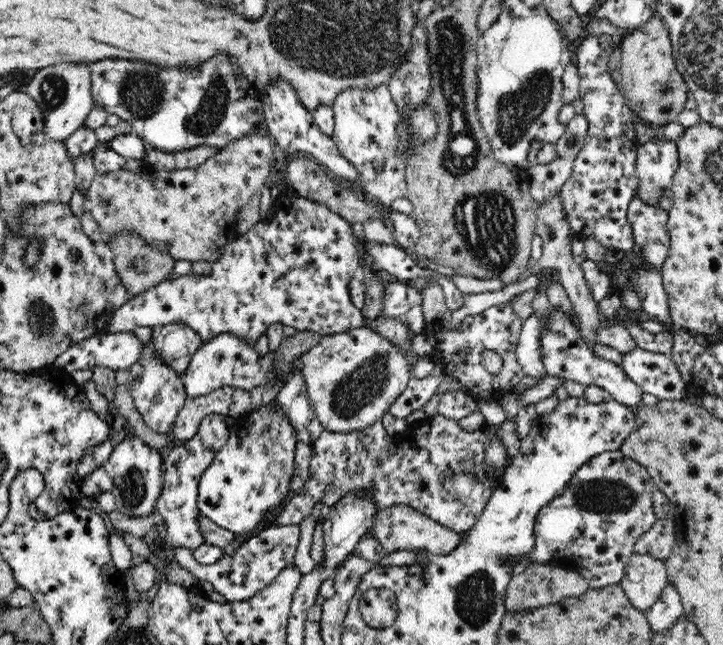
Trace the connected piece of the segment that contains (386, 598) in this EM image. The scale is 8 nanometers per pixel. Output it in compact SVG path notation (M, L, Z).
M386 587L363 590L359 598L359 611L372 628L388 628L396 620L399 611L396 595Z

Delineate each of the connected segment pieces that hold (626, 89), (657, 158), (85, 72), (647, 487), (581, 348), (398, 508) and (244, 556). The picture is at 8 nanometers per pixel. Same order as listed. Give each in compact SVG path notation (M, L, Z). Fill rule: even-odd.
M654 16L638 30L628 31L620 40L620 72L624 79L619 88L635 114L655 125L676 122L682 112L689 89L675 67L669 32L662 19Z
M672 140L640 144L637 153L637 197L646 206L658 208L662 192L671 188L674 173L679 165L676 143Z
M60 62L60 64L51 64L44 68L36 69L36 73L32 74L32 79L26 86L22 88L34 98L38 103L38 107L44 113L44 133L54 140L66 140L70 134L77 131L82 125L85 124L88 113L93 109L93 80L92 69L90 65L84 62Z
M609 450L586 460L586 464L574 472L565 487L560 496L552 498L539 511L534 525L535 543L527 554L527 560L580 572L592 589L618 585L622 581L626 564L634 553L633 546L659 520L653 508L656 490L653 480L646 469L642 469L636 461L624 457L620 450Z
M553 310L550 317L550 328L547 331L545 328L542 330L542 359L546 365L546 374L564 377L564 380L576 380L587 386L600 386L612 395L612 399L629 407L642 405L642 387L626 374L621 364L594 356L582 338L579 327L572 324L561 312Z
M398 504L390 506L390 508L376 510L369 530L363 534L363 538L366 538L368 533L389 553L401 551L402 549L426 550L431 557L449 553L462 538L462 534L456 534L453 530L438 524L431 517L406 504Z
M300 524L272 526L263 529L256 536L249 536L231 556L224 556L214 564L198 564L193 557L193 550L188 548L174 550L171 558L175 558L182 569L190 571L197 582L209 582L214 591L224 596L226 603L242 602L252 598L262 588L270 586L283 571L294 565L299 540Z

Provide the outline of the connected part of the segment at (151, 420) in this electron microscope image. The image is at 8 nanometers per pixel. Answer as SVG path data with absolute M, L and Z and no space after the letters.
M149 344L144 346L138 362L131 366L130 373L132 373L133 378L130 386L131 397L134 399L136 407L138 407L140 415L142 415L142 420L146 421L146 425L152 428L152 431L164 436L170 436L170 432L175 426L176 418L187 399L182 377L165 364L158 362L157 358L153 357Z

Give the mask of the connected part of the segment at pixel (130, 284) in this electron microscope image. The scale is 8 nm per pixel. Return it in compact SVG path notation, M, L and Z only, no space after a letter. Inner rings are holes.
M128 233L109 242L113 252L114 272L130 297L167 280L176 262L143 241Z

